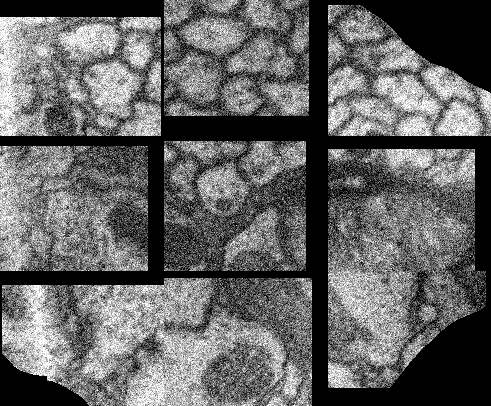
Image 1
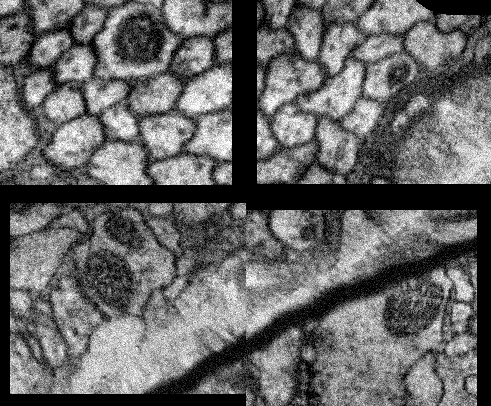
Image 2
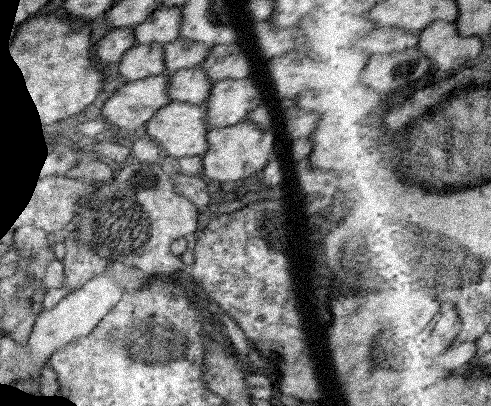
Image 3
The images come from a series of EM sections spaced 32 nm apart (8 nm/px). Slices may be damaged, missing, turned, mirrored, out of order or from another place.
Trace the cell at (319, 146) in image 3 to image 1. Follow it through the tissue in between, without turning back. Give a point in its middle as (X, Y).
(261, 165)

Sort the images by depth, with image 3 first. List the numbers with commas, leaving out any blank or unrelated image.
3, 2, 1

